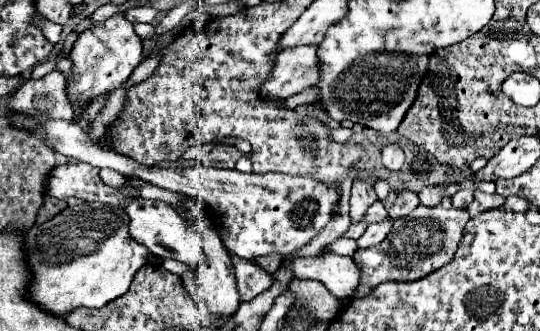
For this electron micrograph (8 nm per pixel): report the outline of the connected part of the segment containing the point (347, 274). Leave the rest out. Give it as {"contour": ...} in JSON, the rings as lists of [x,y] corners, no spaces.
{"contour":[[[322,254],[314,258],[294,258],[284,262],[296,278],[320,280],[336,298],[348,298],[360,284],[360,268],[352,256]]]}

